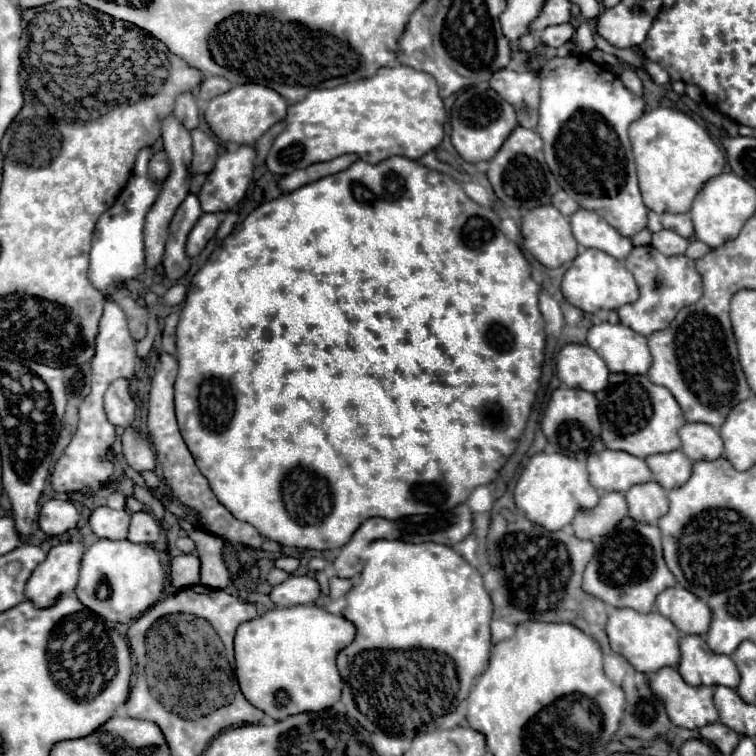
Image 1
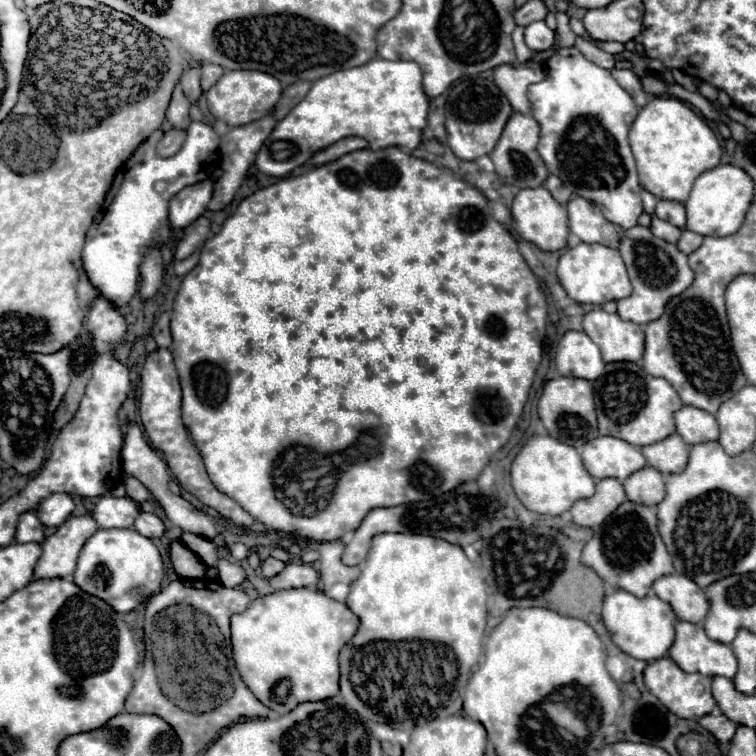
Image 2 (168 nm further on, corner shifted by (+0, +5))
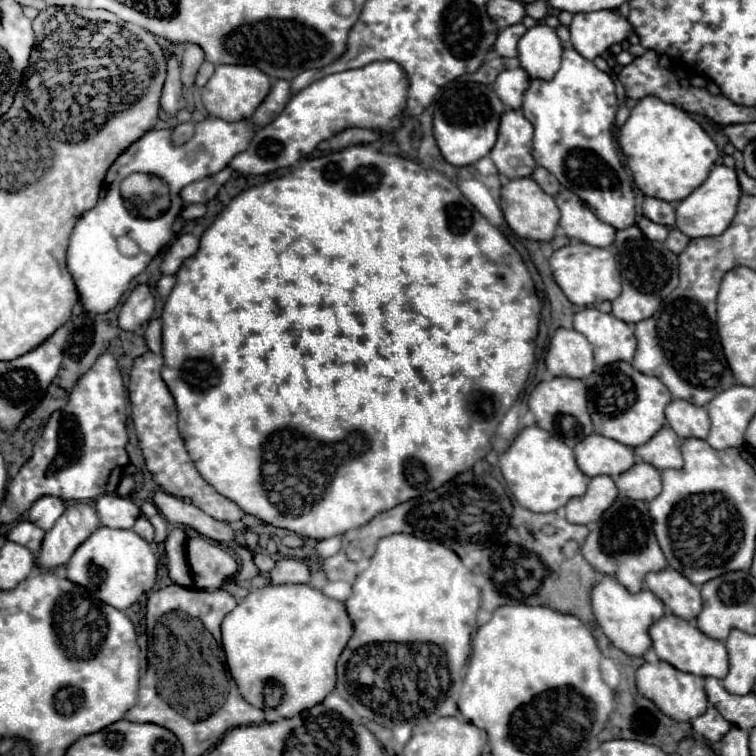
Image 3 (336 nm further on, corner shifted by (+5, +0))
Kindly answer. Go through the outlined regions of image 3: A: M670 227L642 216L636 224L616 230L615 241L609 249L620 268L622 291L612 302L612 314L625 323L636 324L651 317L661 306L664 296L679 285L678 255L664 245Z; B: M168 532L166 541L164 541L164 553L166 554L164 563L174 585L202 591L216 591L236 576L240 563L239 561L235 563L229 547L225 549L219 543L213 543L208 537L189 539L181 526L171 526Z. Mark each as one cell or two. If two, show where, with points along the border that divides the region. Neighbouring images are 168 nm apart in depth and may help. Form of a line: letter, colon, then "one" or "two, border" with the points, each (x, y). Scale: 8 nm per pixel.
A: two, border (636, 224), (648, 238), (663, 242)
B: two, border (188, 538), (185, 544), (186, 557), (194, 587)

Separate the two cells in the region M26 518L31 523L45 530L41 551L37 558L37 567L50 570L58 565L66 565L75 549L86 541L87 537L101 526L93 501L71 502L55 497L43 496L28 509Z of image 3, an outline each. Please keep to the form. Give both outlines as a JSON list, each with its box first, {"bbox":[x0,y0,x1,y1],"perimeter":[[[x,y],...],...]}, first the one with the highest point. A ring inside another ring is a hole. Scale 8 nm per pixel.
[{"bbox":[26,496,67,532],"perimeter":[[[43,496],[38,501],[35,501],[34,505],[31,505],[26,518],[46,532],[61,517],[67,505],[67,501],[59,497]]]},{"bbox":[37,501,101,570],"perimeter":[[[93,501],[69,503],[53,527],[45,532],[41,551],[37,558],[37,567],[42,570],[50,570],[58,567],[58,565],[66,565],[75,549],[100,526],[101,522]]]}]

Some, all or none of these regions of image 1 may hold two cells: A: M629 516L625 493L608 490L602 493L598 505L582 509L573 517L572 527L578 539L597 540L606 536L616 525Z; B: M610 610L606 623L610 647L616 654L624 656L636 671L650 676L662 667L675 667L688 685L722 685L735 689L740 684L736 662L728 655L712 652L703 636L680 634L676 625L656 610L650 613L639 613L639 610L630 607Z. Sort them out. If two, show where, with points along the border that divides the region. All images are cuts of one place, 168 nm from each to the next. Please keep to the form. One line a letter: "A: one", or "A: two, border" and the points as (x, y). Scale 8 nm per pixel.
A: one
B: two, border (682, 635), (678, 639), (679, 658), (676, 662), (677, 667)

